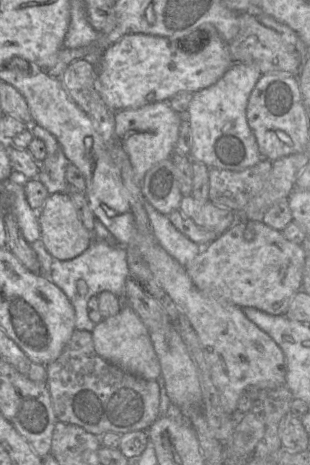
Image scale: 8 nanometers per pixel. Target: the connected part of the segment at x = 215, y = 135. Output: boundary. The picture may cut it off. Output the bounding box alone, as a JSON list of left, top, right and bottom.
[187,63,266,171]

